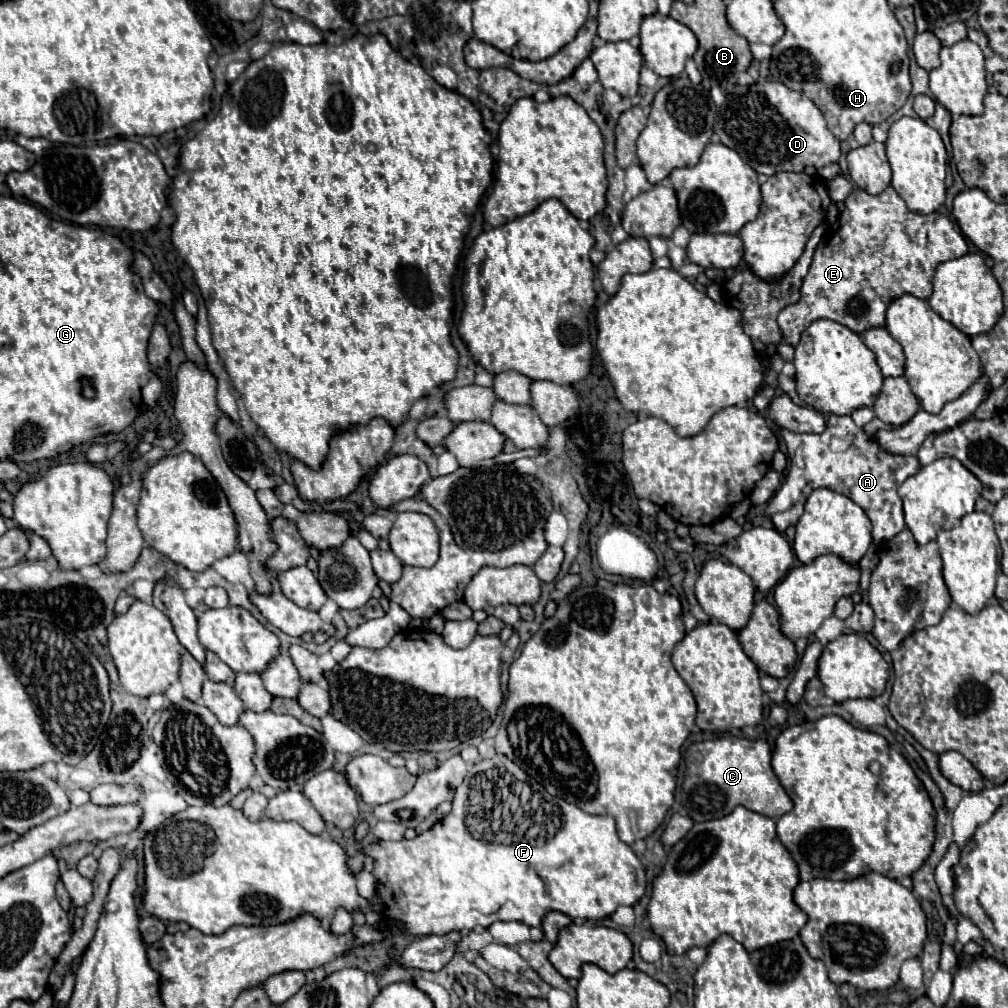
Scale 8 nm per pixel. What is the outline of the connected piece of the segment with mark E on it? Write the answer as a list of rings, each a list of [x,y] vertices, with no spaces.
[[[888,185],[880,195],[870,195],[862,189],[856,189],[846,197],[844,203],[846,209],[838,217],[838,229],[832,231],[832,237],[824,237],[814,251],[810,271],[800,287],[800,301],[784,307],[784,311],[778,315],[782,337],[792,347],[798,345],[802,331],[810,327],[810,323],[816,319],[836,321],[858,335],[864,333],[866,329],[882,327],[886,321],[884,319],[886,307],[890,305],[892,299],[904,293],[912,293],[914,297],[928,299],[932,295],[934,269],[942,261],[958,259],[968,251],[964,235],[954,227],[954,223],[946,215],[912,213],[892,185]]]

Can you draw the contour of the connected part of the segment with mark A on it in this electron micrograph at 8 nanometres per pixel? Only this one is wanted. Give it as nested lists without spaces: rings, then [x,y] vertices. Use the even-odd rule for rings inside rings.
[[[848,415],[838,417],[838,423],[834,427],[826,427],[824,433],[800,435],[788,429],[780,429],[780,435],[788,447],[790,471],[782,487],[766,505],[766,515],[770,515],[778,531],[784,531],[788,525],[794,525],[800,519],[808,495],[818,487],[834,489],[850,497],[856,505],[864,509],[866,517],[872,523],[872,543],[876,547],[884,541],[890,541],[896,533],[900,533],[906,527],[902,501],[896,491],[908,477],[920,471],[920,463],[916,457],[882,453],[880,447],[872,439],[868,439],[866,433],[860,427],[856,427],[852,417]],[[834,437],[840,437],[844,441],[846,447],[842,451],[830,449],[830,441]]]

